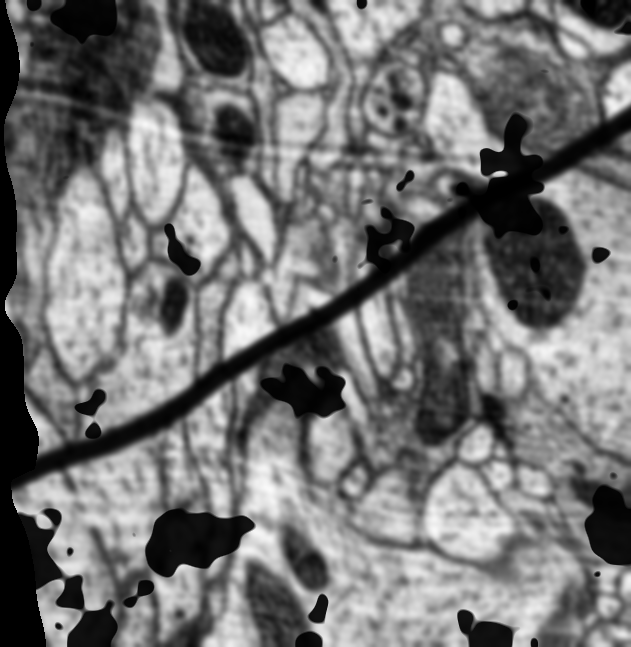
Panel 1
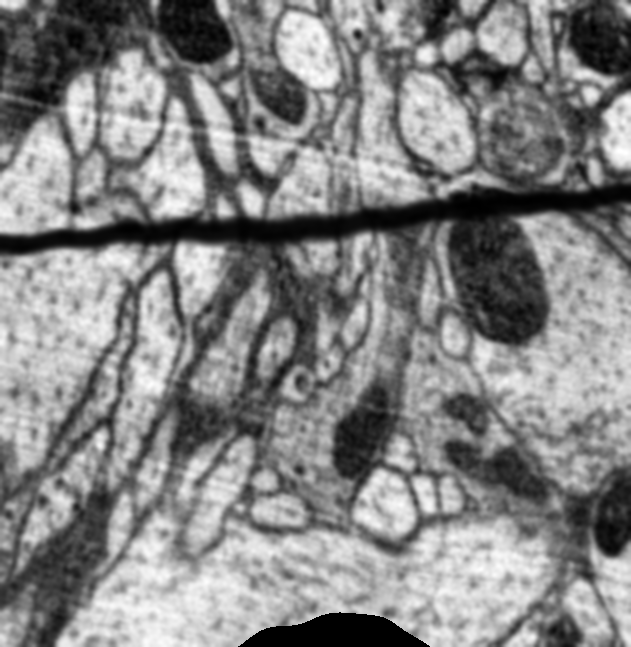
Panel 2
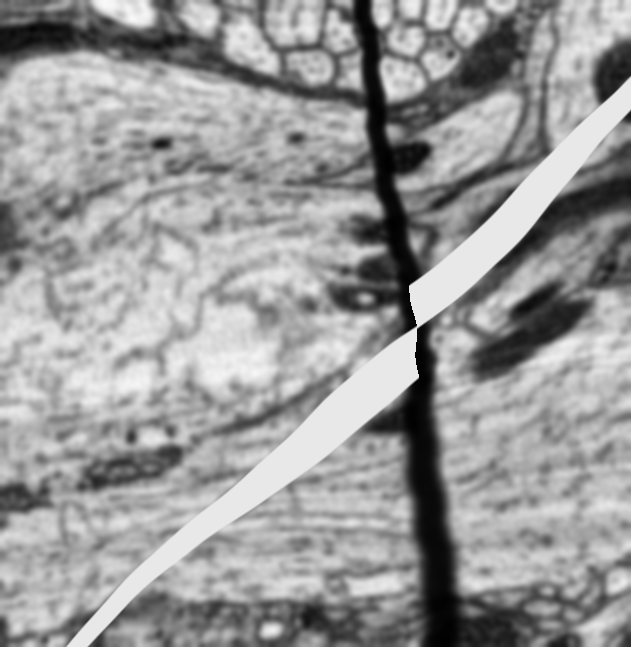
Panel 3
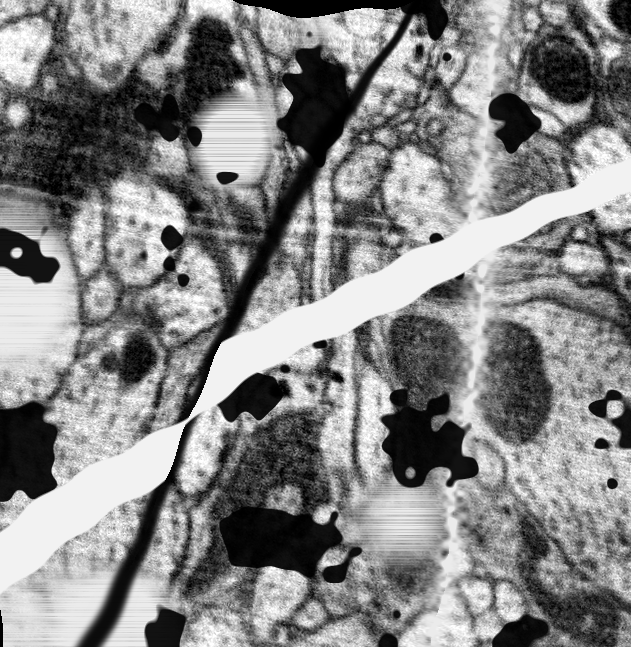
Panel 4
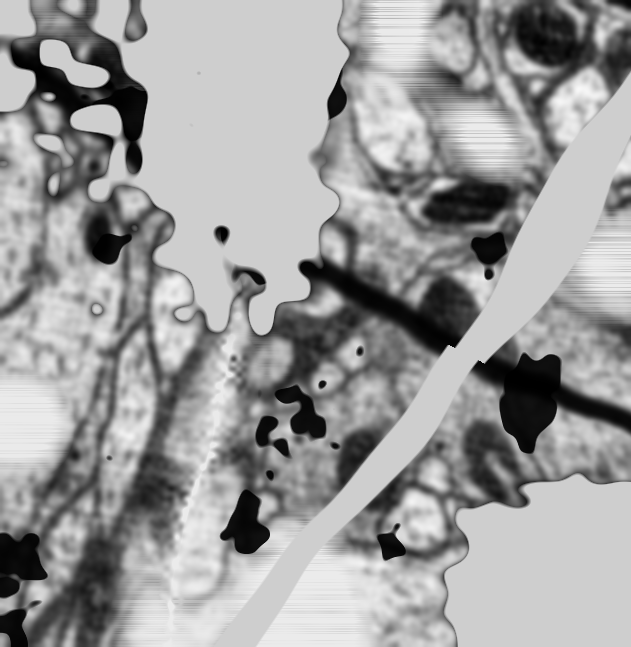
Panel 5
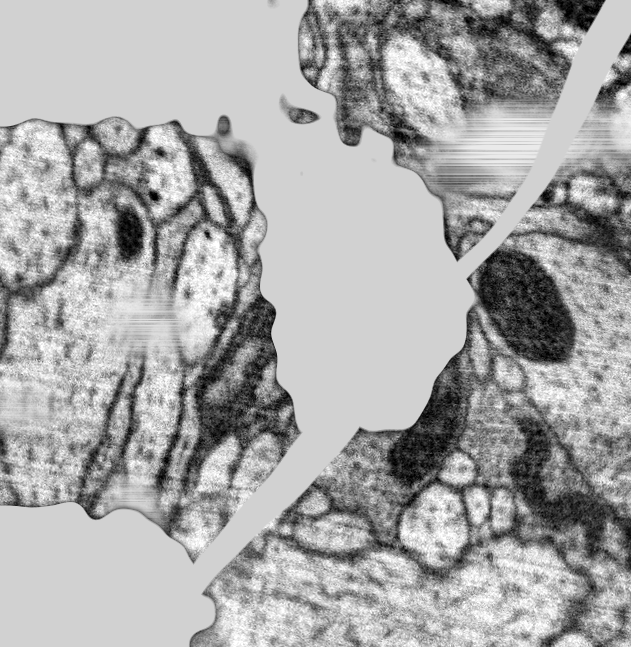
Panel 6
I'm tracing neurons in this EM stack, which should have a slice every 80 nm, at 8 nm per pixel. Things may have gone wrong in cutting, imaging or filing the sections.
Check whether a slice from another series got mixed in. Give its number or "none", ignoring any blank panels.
3

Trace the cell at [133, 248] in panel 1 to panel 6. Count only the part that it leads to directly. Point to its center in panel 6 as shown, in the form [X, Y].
[91, 156]

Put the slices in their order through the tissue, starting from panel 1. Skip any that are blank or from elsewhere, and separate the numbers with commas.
1, 4, 6, 2, 5

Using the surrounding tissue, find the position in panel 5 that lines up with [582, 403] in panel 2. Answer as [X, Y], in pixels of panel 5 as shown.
[598, 438]

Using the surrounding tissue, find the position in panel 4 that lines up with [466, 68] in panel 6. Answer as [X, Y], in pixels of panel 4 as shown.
[461, 168]

